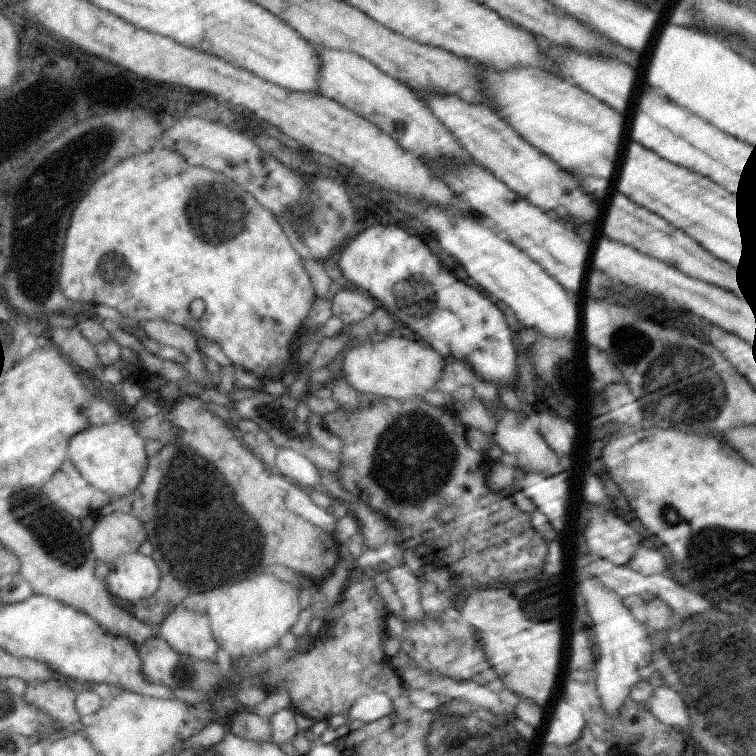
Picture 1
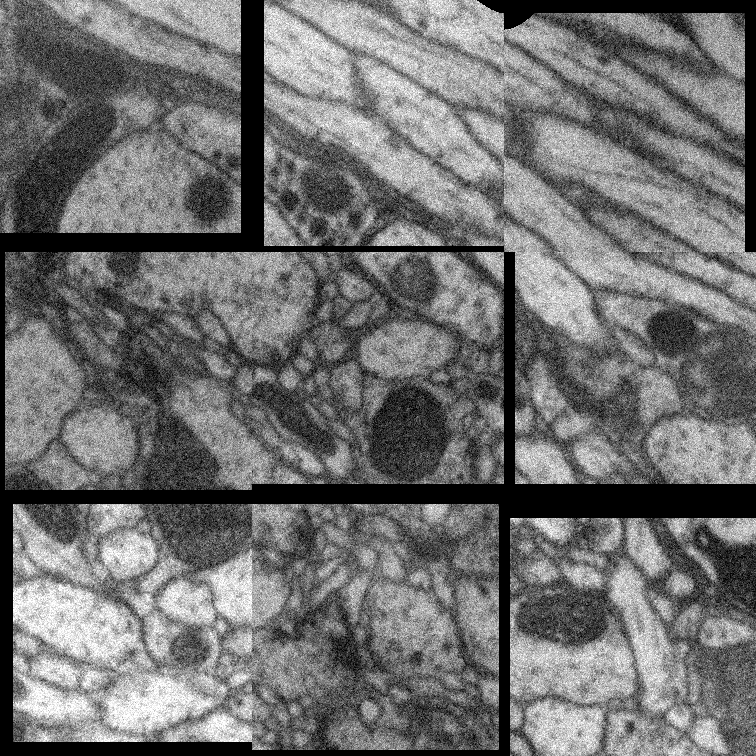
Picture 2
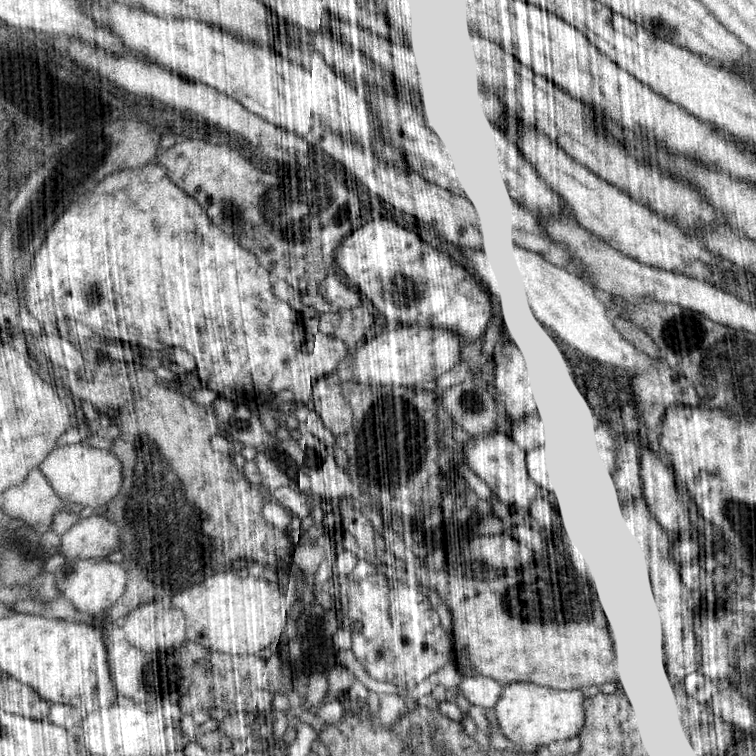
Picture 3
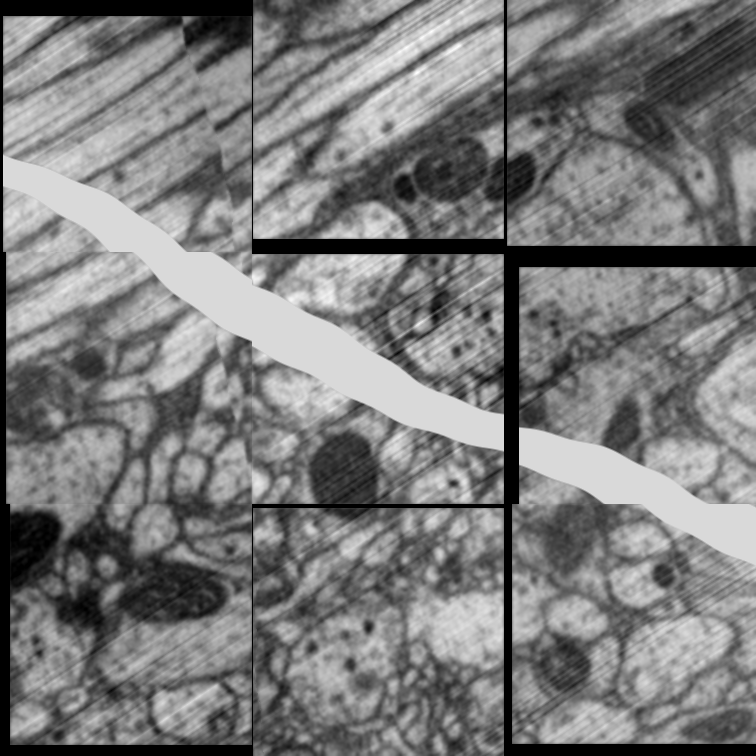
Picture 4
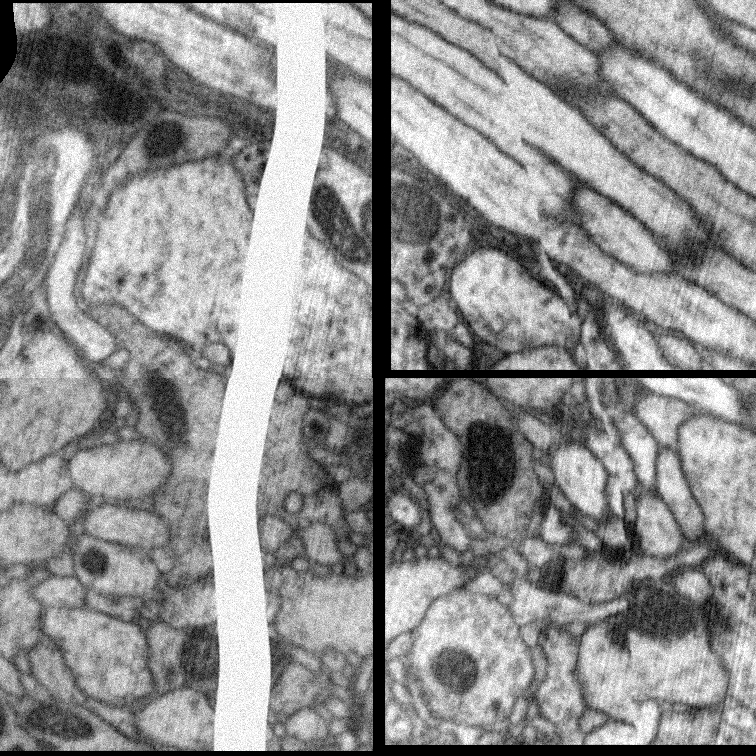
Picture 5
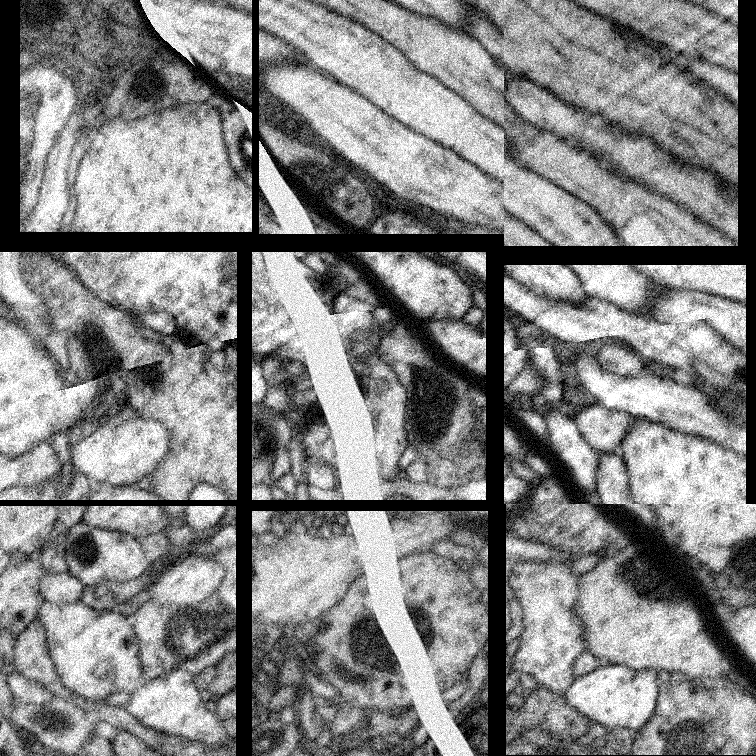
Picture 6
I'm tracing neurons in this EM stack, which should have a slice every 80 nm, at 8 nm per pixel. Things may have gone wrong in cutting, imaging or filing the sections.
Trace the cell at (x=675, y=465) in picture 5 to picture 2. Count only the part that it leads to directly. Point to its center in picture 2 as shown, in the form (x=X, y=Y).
(x=641, y=546)

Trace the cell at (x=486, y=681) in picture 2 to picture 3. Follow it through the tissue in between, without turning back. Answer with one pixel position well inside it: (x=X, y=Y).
(x=484, y=691)

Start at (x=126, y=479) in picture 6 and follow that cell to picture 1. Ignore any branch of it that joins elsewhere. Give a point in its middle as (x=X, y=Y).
(x=112, y=457)

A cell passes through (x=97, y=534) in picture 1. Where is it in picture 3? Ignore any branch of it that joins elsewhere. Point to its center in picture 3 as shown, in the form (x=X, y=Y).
(x=92, y=537)

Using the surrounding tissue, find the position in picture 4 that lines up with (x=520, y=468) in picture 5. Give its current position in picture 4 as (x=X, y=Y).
(x=315, y=476)

